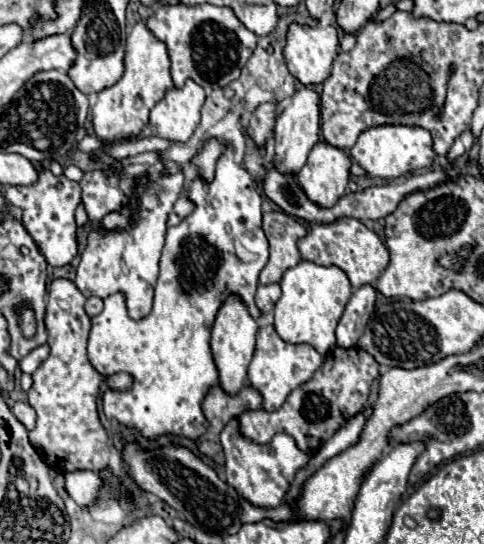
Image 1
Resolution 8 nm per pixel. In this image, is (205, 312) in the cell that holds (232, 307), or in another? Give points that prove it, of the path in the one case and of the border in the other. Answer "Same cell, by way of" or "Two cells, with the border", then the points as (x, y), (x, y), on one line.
Two cells, with the border (216, 366), (215, 361), (212, 359), (210, 333), (223, 302), (229, 296), (238, 296), (241, 302), (248, 308), (250, 315), (256, 321), (259, 321)

